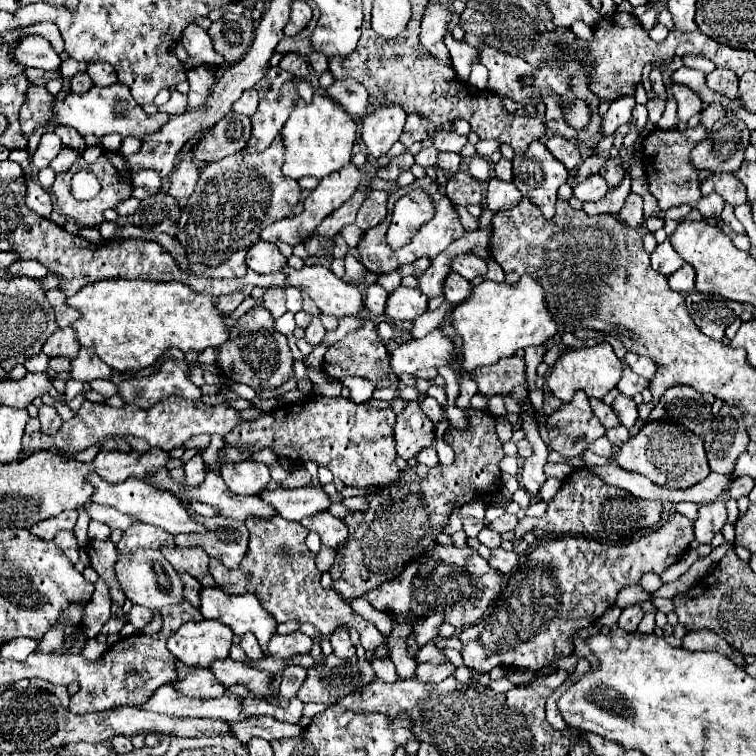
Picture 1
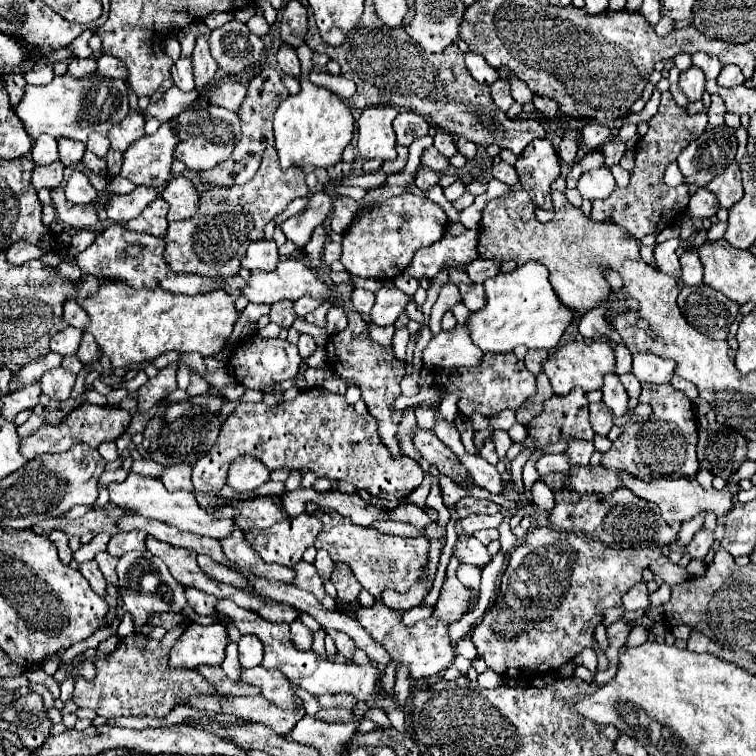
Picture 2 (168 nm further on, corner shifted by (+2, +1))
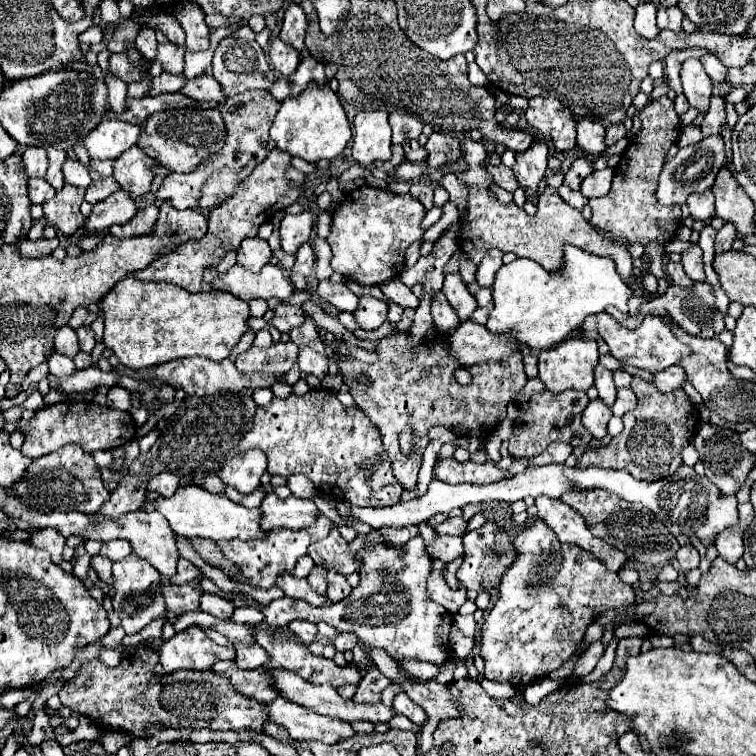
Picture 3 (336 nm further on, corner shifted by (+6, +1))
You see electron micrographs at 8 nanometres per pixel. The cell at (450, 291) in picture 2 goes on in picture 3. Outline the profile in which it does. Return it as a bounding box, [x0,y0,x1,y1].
[443,273,477,321]

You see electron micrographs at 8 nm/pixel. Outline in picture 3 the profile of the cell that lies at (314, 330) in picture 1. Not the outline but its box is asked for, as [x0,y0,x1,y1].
[299,347,329,379]

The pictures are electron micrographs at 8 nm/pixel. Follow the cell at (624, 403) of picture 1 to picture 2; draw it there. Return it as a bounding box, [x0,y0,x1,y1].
[601,373,629,417]

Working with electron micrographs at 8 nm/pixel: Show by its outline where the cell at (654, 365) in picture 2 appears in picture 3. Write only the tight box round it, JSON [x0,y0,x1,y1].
[653,365,687,393]

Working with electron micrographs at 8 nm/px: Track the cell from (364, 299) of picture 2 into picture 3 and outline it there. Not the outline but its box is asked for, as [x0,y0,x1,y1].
[317,281,359,313]

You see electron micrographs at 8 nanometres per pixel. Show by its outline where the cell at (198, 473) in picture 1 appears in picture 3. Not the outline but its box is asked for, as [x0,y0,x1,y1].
[147,473,181,499]

